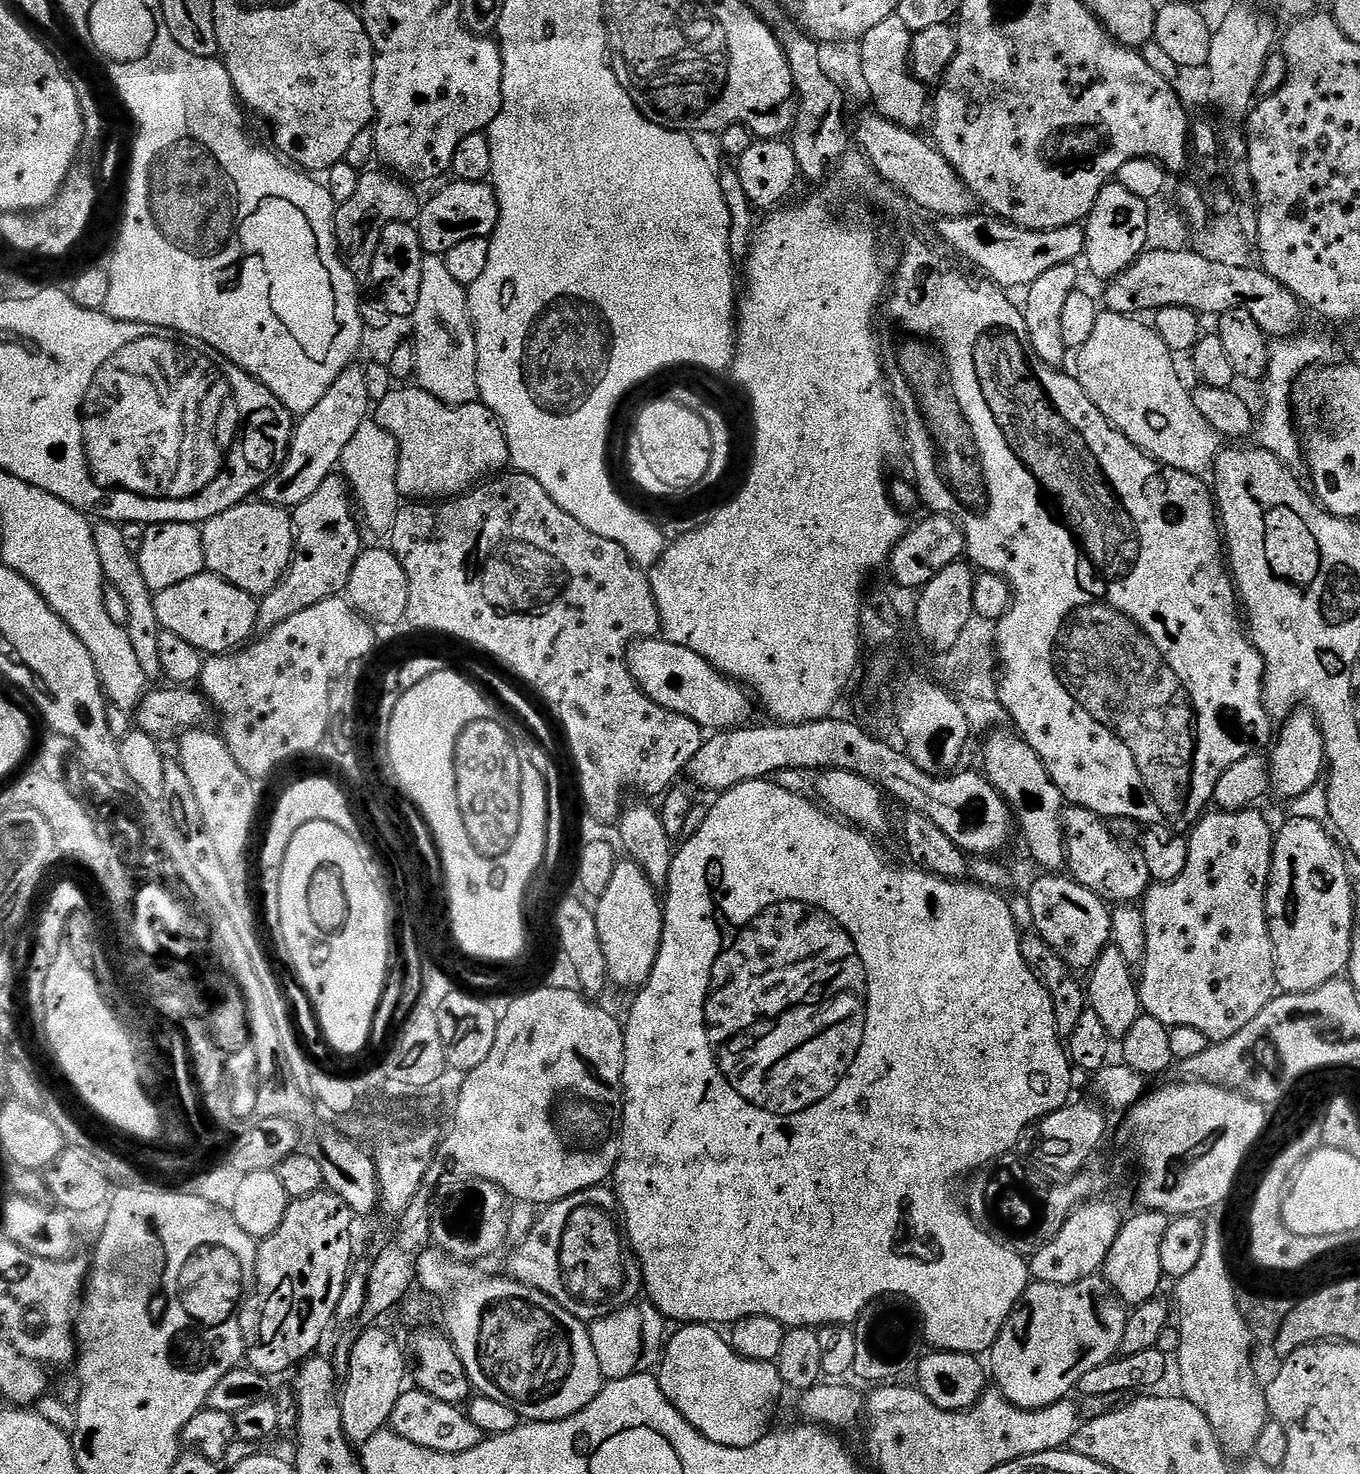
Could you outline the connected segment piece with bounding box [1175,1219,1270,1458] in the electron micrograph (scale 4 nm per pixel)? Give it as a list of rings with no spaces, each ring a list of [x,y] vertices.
[[[1209,1219],[1205,1223],[1202,1258],[1198,1258],[1190,1274],[1179,1277],[1175,1281],[1178,1306],[1176,1320],[1182,1340],[1176,1359],[1180,1368],[1184,1399],[1193,1402],[1194,1406],[1206,1415],[1226,1456],[1248,1458],[1255,1453],[1258,1434],[1262,1434],[1262,1426],[1268,1424],[1270,1417],[1265,1389],[1261,1385],[1260,1388],[1256,1385],[1258,1372],[1254,1367],[1254,1341],[1248,1327],[1241,1324],[1240,1316],[1237,1316],[1236,1308],[1233,1307],[1232,1289],[1229,1288],[1227,1277],[1224,1275],[1223,1256],[1220,1256],[1221,1227],[1220,1220]]]

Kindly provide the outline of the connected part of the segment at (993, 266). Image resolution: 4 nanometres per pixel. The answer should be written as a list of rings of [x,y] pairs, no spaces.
[[[980,215],[958,218],[946,216],[937,219],[936,232],[962,259],[969,260],[976,268],[981,268],[984,271],[981,273],[1001,289],[1027,289],[1036,278],[1046,273],[1046,270],[1081,259],[1077,225],[1062,226],[1049,232],[1035,232],[1029,228],[1020,228],[1011,220],[1002,220],[999,216]]]

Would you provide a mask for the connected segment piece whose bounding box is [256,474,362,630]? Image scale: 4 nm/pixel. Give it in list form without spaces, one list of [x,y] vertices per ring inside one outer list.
[[[343,475],[328,476],[326,482],[322,482],[310,498],[306,498],[306,502],[296,507],[291,517],[294,529],[292,563],[284,579],[259,601],[256,627],[260,630],[278,626],[286,618],[294,618],[294,614],[299,614],[301,610],[318,606],[318,602],[339,597],[347,589],[354,562],[362,551],[361,525]]]

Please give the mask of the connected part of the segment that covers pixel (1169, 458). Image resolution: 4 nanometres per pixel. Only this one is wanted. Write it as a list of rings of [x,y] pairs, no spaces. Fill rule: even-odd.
[[[1101,311],[1096,320],[1094,334],[1075,353],[1076,381],[1086,390],[1090,402],[1107,418],[1113,428],[1117,428],[1134,446],[1138,446],[1145,456],[1150,456],[1160,463],[1177,468],[1183,472],[1203,473],[1203,468],[1213,467],[1217,452],[1221,451],[1222,440],[1216,432],[1194,410],[1191,391],[1180,388],[1180,376],[1176,373],[1173,353],[1168,351],[1166,342],[1156,333],[1151,323],[1143,324],[1143,319],[1123,316],[1117,312]]]

